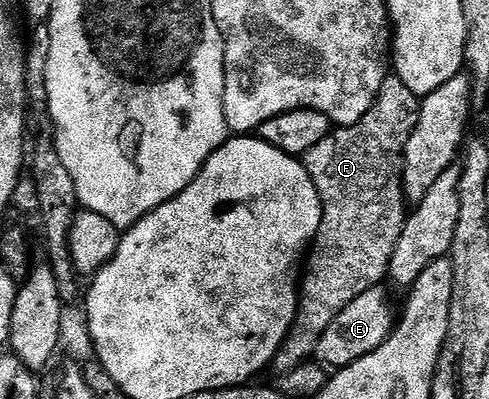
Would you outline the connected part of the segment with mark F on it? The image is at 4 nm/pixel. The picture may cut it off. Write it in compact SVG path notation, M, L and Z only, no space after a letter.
M395 73L389 74L374 105L360 123L352 127L336 127L303 155L302 162L318 189L324 212L318 233L306 255L295 321L273 359L273 368L278 369L277 372L289 371L309 360L314 351L314 340L329 327L336 314L346 305L350 305L354 297L385 282L390 257L394 257L394 245L398 245L398 237L402 237L406 218L402 174L404 146L407 145L410 133L420 116L420 105L421 100L417 95L410 93L410 89L402 85Z

